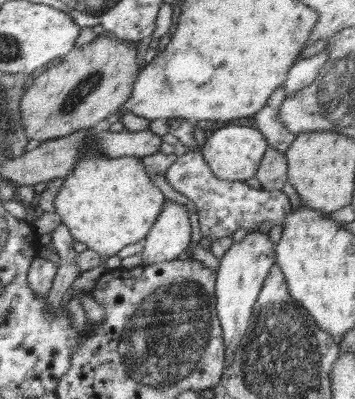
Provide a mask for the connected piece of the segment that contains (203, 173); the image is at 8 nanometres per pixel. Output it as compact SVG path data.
M189 151L177 156L165 170L164 177L173 191L181 193L195 205L201 235L209 237L211 241L231 237L237 229L260 230L258 225L263 221L281 225L283 218L291 209L287 196L280 190L253 189L241 181L215 178L203 161L202 155L197 151Z

